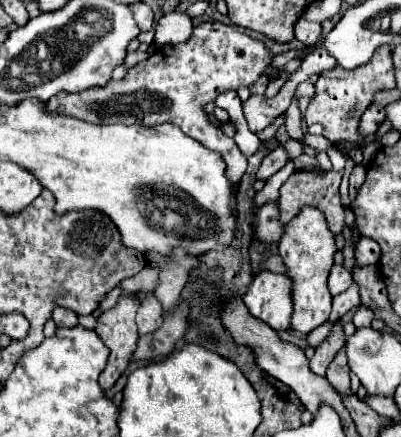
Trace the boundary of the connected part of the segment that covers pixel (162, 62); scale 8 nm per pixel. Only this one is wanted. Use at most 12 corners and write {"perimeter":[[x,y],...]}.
{"perimeter":[[204,21],[120,81],[60,91],[52,113],[178,125],[240,181],[246,155],[204,105],[254,85],[272,53]]}

